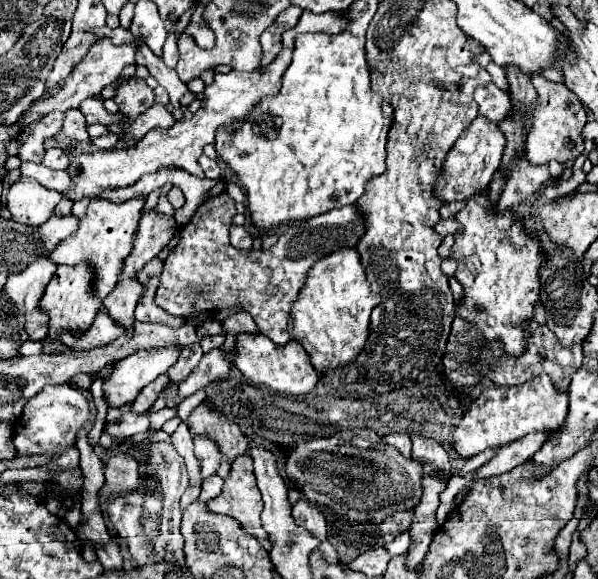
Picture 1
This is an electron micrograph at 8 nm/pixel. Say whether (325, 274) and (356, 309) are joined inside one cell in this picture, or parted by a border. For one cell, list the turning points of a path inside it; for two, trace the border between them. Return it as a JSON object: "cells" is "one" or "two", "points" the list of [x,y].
{"cells":"one","points":[[332,298]]}

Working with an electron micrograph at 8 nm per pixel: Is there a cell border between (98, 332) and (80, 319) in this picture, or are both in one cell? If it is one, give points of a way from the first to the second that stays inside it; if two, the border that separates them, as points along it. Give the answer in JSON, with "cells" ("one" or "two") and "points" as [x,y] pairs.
{"cells":"two","points":[[56,340],[58,332],[79,334],[82,333],[82,330],[89,329],[100,313]]}

